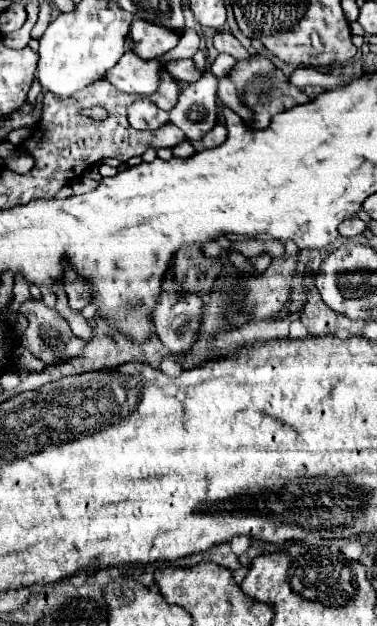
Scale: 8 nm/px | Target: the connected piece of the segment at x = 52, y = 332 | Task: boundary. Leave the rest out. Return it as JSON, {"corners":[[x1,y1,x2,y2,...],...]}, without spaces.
{"corners":[[30,297,28,301,24,301,24,303,20,305,18,313,20,313,20,315,26,315,26,319,28,319,28,329,22,333,20,345,22,345,24,349,28,349,32,355,36,355,38,359,42,359,46,365,52,365,52,363,56,363,56,361,66,361,66,359,78,357,78,355,84,351,86,341,82,341,80,337,76,337,76,335,70,331,66,319,60,317,60,315,56,313,56,309,50,309,50,307,46,307,42,301]]}

